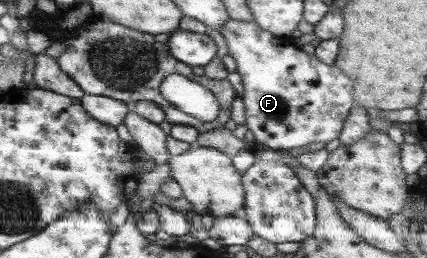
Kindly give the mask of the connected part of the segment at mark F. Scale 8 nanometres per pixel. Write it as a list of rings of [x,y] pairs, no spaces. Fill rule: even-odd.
[[[230,18],[225,26],[221,29],[221,35],[229,48],[229,55],[236,61],[237,73],[241,76],[244,85],[244,94],[242,96],[247,109],[247,127],[253,133],[255,140],[262,143],[264,147],[272,150],[296,149],[296,147],[304,147],[310,143],[330,143],[334,139],[339,139],[343,132],[347,119],[350,117],[351,109],[354,107],[354,81],[344,73],[336,65],[328,65],[327,62],[320,61],[315,54],[308,55],[295,45],[289,37],[278,37],[276,34],[270,33],[268,30],[262,29],[256,22],[240,21]]]

